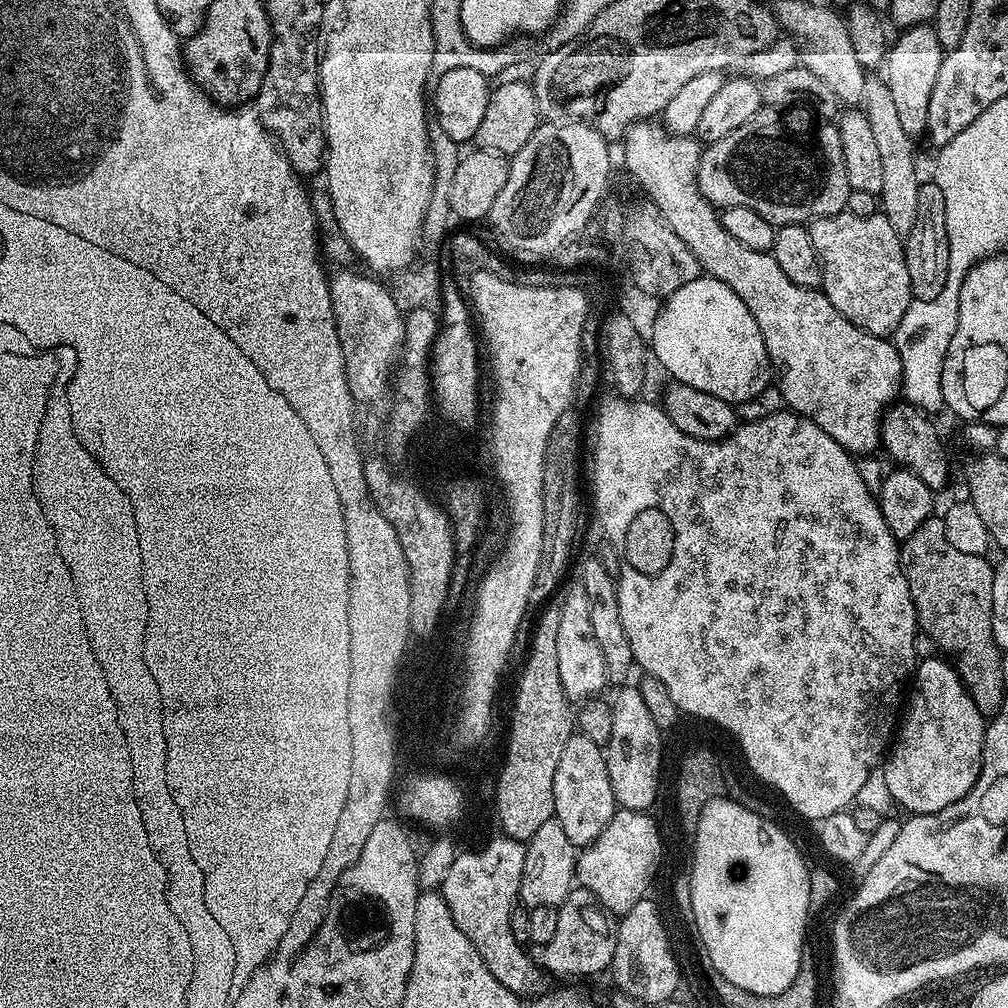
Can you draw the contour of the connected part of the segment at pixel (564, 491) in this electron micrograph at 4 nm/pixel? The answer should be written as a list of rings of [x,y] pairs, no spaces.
[[[574,410],[564,412],[547,439],[543,460],[543,542],[534,587],[530,590],[530,606],[543,605],[561,584],[572,546],[580,526],[580,444],[582,422]]]

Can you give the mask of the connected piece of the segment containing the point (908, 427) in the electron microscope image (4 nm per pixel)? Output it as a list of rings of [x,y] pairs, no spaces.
[[[897,402],[884,414],[880,425],[880,442],[883,451],[888,451],[888,456],[893,465],[909,468],[926,486],[933,490],[944,488],[952,476],[952,468],[948,465],[948,452],[944,449],[944,440],[940,437],[938,429],[932,425],[933,417],[929,413],[915,408],[907,402]]]

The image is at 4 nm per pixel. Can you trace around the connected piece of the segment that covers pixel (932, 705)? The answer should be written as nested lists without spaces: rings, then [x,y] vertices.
[[[932,655],[921,659],[914,669],[910,680],[912,692],[907,697],[894,743],[883,761],[887,787],[896,799],[897,805],[905,813],[925,816],[938,810],[946,810],[954,802],[966,798],[980,777],[980,763],[984,757],[984,730],[986,717],[974,706],[974,698],[970,698],[968,687],[960,680],[960,673],[947,659]]]

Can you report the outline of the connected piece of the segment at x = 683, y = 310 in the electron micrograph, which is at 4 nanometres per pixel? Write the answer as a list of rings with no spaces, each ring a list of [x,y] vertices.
[[[701,274],[694,282],[674,290],[661,304],[652,324],[650,345],[675,383],[706,390],[706,394],[736,406],[765,395],[768,383],[773,383],[774,369],[762,330],[758,330],[746,302],[726,282]]]

